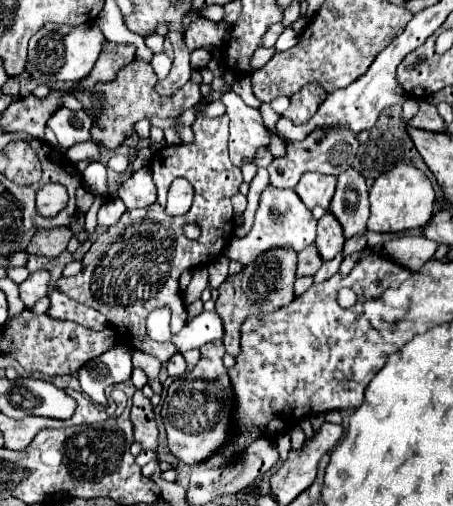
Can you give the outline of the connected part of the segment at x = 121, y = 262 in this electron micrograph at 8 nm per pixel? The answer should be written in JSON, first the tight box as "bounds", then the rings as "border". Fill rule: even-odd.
{"bounds":[54,113,242,363],"border":[[[198,113],[192,129],[196,133],[192,145],[172,145],[152,155],[150,169],[158,187],[156,203],[146,209],[126,211],[118,225],[94,241],[82,261],[82,271],[74,277],[60,277],[54,283],[70,299],[100,311],[116,329],[120,343],[150,353],[162,363],[176,353],[176,347],[172,343],[152,343],[146,335],[146,317],[152,309],[168,305],[172,309],[172,333],[178,333],[186,325],[186,305],[180,295],[178,277],[186,269],[208,265],[224,249],[224,245],[218,245],[220,239],[232,239],[234,213],[230,197],[238,193],[242,183],[242,171],[228,159],[228,115],[210,119]],[[178,175],[184,175],[192,183],[194,203],[188,213],[172,217],[166,213],[166,193]],[[194,221],[202,233],[196,241],[190,241],[182,235],[182,227]]]}

